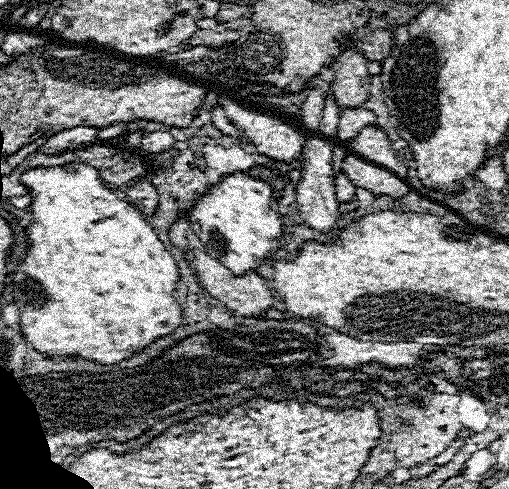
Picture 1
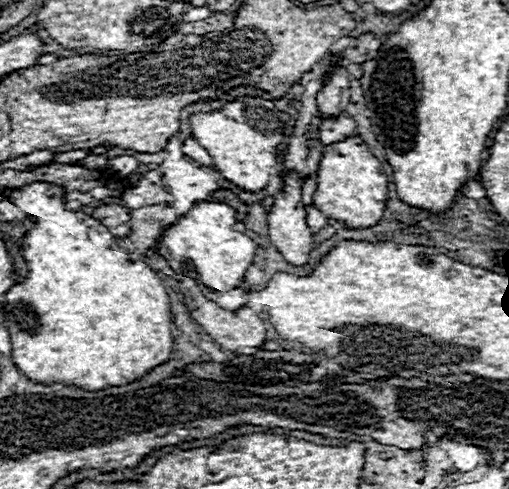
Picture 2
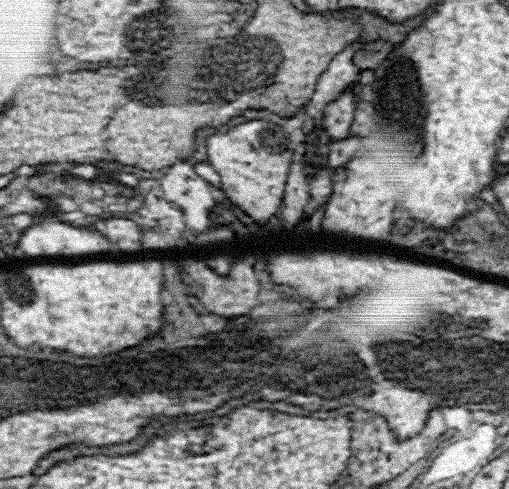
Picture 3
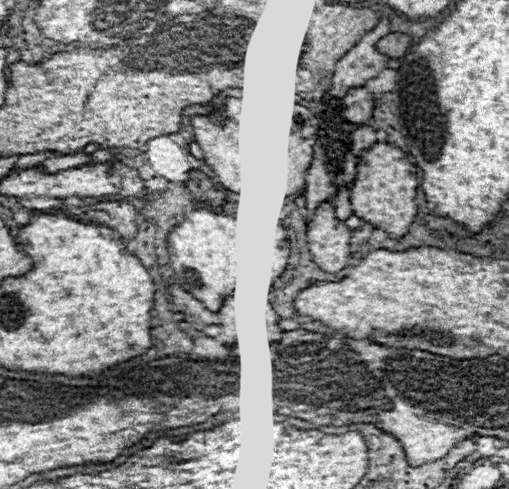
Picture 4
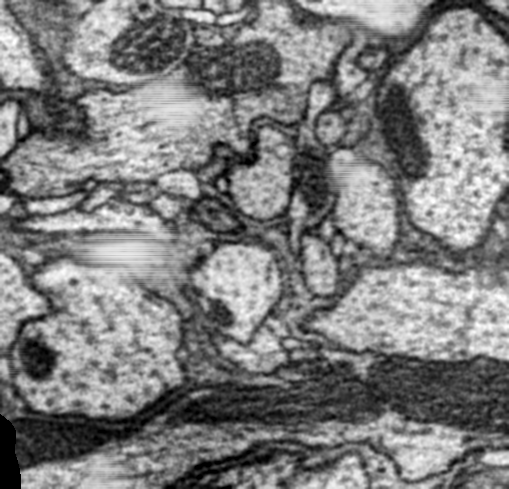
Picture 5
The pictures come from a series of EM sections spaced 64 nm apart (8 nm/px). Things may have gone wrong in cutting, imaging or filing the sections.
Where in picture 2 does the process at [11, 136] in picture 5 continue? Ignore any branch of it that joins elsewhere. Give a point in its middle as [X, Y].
[20, 53]

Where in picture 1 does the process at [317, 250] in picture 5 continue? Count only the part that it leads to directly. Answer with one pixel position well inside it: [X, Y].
[316, 195]

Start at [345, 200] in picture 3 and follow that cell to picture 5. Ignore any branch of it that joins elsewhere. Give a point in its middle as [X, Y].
[367, 211]

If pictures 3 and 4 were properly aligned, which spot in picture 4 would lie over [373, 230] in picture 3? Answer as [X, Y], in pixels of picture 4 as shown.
[394, 204]

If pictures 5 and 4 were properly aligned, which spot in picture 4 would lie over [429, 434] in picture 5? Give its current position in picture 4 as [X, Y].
[435, 424]

